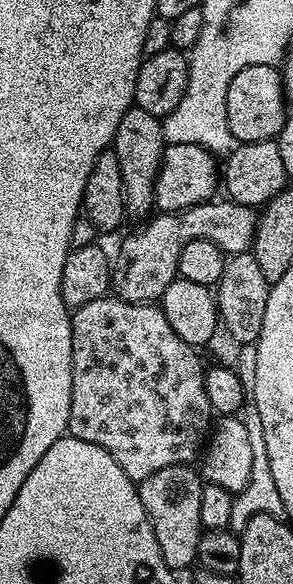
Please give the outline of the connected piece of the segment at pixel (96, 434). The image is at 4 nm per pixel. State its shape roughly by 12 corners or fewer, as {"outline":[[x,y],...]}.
{"outline":[[155,302],[71,312],[67,432],[136,482],[213,427]]}

